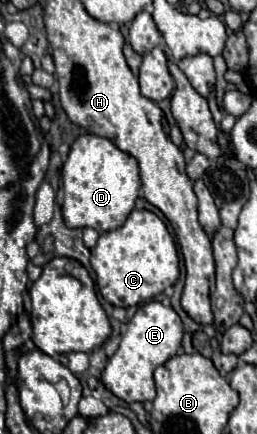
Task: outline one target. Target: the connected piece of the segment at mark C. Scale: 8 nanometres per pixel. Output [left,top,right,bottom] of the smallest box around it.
[91,209,179,307]

